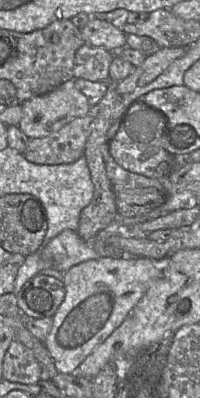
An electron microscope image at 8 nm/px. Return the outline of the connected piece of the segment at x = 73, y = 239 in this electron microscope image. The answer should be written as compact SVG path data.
M66 229L51 239L41 248L41 257L44 260L52 260L53 268L65 273L71 267L91 259L101 258L91 244L86 243L76 231Z

